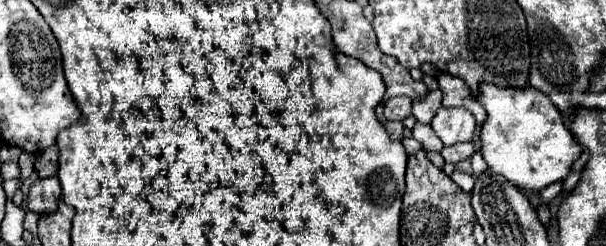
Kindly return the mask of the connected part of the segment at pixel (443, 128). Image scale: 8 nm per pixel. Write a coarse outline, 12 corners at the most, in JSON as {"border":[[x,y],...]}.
{"border":[[440,107],[430,125],[448,147],[470,141],[476,119],[464,107]]}

